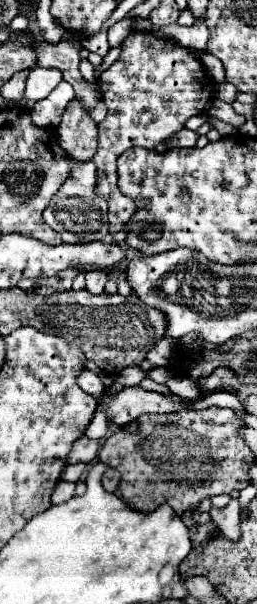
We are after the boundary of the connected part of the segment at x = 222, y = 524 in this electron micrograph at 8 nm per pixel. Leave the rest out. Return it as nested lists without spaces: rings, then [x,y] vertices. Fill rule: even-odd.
[[[233,499],[233,503],[229,503],[225,509],[211,509],[211,521],[219,525],[219,531],[227,541],[231,543],[239,541],[241,527],[239,527],[239,501],[237,499]]]

